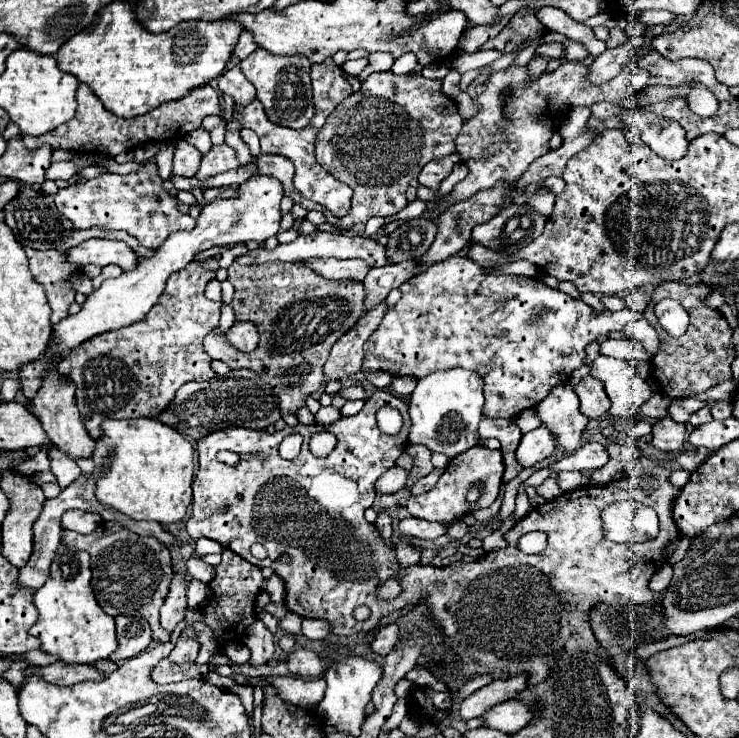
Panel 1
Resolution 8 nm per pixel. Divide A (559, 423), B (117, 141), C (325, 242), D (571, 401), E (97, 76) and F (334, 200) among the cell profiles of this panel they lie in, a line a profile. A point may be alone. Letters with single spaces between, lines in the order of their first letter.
A D
B
C
E
F

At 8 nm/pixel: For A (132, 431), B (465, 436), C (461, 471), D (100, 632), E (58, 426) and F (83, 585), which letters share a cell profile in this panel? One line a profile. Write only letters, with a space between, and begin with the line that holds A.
A
B
C
D F
E

